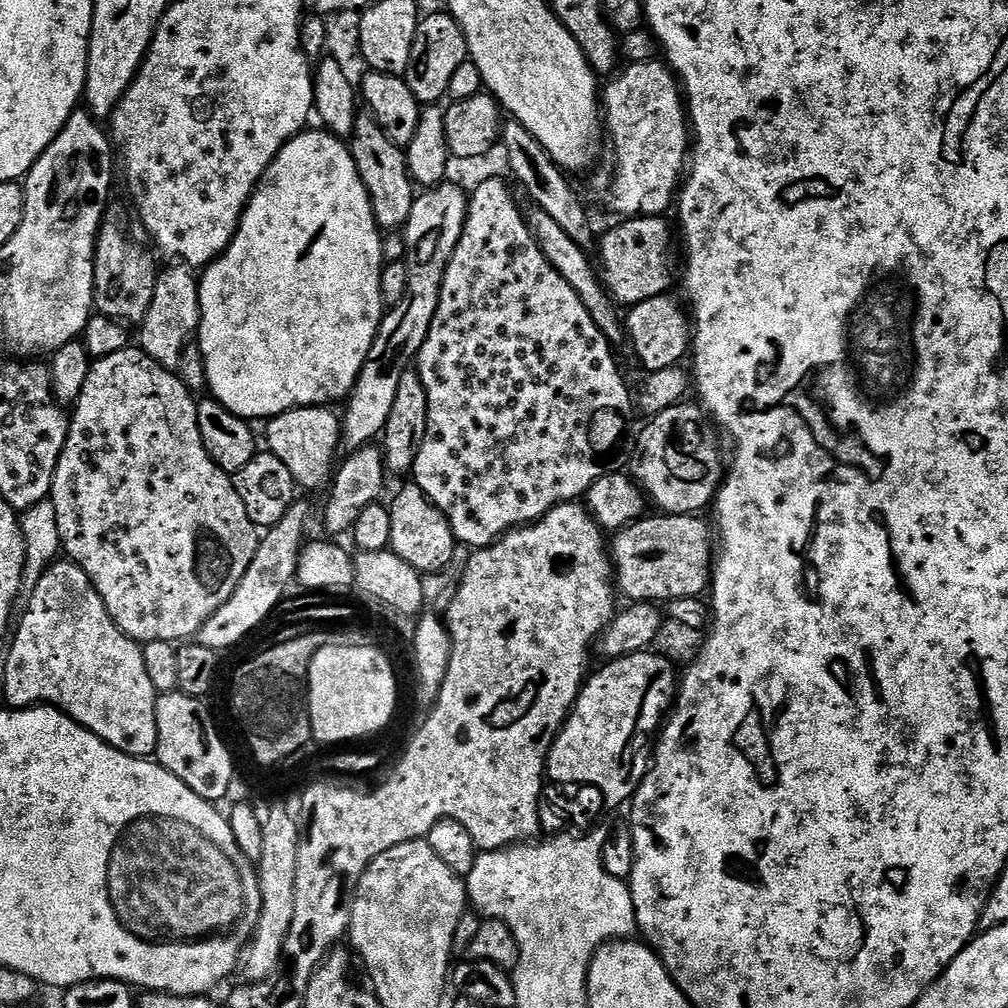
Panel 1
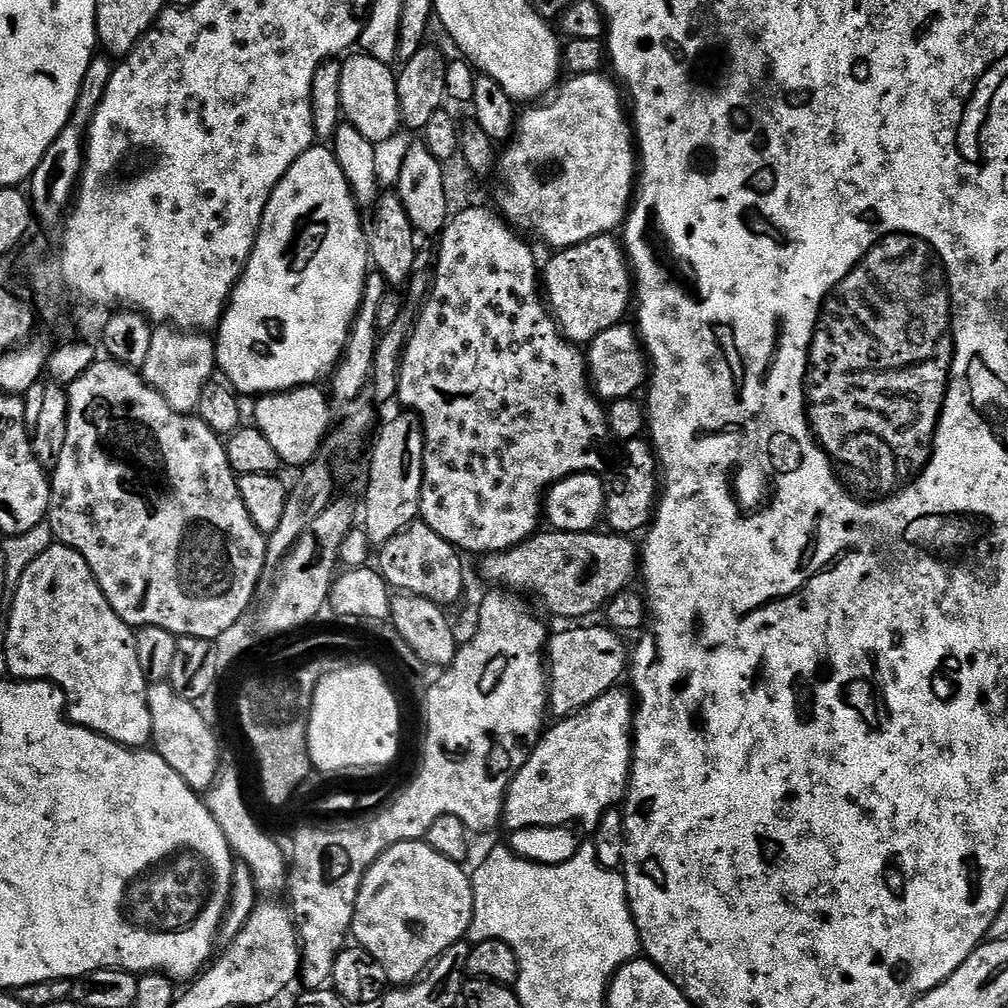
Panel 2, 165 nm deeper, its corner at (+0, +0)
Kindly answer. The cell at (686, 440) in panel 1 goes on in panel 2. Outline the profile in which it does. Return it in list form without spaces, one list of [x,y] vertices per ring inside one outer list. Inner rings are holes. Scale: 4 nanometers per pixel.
[[[637,438],[623,445],[624,461],[616,472],[616,477],[606,484],[604,494],[604,520],[607,527],[617,536],[635,537],[635,532],[643,533],[649,527],[658,504],[658,465],[656,453],[647,439]]]

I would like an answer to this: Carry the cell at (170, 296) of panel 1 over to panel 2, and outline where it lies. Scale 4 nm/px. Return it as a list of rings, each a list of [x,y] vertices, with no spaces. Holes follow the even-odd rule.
[[[156,326],[152,329],[150,350],[146,357],[146,366],[142,370],[147,382],[174,410],[195,413],[202,390],[213,383],[212,372],[217,371],[216,341],[211,335],[202,332],[186,332],[171,326]]]

